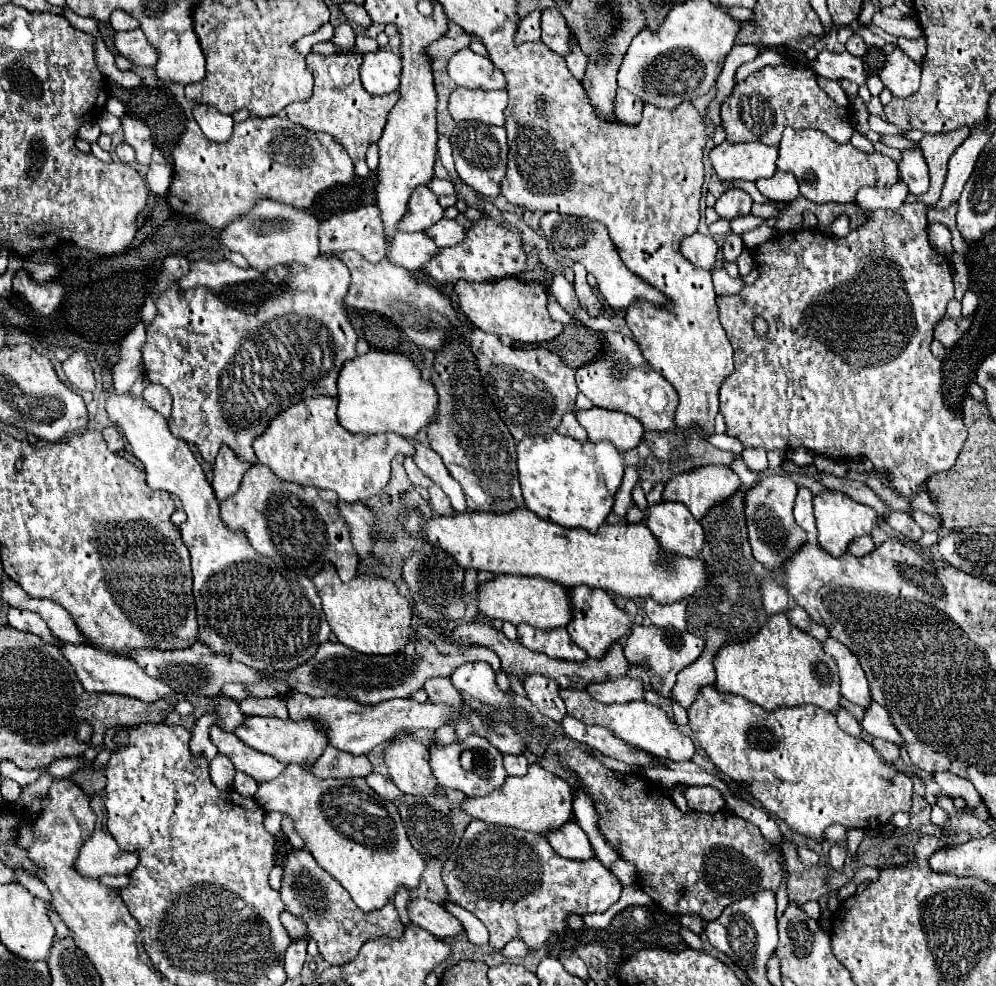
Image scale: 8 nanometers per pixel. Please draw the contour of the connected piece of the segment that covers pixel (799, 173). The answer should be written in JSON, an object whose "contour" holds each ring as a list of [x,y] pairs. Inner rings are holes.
{"contour":[[[786,128],[780,140],[778,170],[792,172],[800,184],[800,194],[816,204],[854,202],[854,196],[864,186],[892,186],[898,182],[898,164],[880,154],[864,154],[852,144],[836,144],[828,136],[816,130],[794,130]]]}

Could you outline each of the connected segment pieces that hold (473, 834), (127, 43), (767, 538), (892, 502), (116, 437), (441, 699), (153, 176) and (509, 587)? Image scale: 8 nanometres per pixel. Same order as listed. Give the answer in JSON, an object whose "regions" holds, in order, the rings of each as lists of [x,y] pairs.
{"regions":[[[[472,820],[468,824],[458,850],[444,864],[442,880],[450,892],[450,902],[472,912],[488,928],[490,946],[494,946],[496,950],[502,950],[514,936],[520,936],[528,944],[528,948],[540,948],[552,932],[564,932],[564,920],[568,914],[584,916],[606,912],[614,902],[618,902],[622,892],[622,884],[618,882],[618,878],[596,858],[568,860],[558,856],[548,840],[540,834],[484,824],[482,820]]],[[[142,28],[128,30],[128,32],[116,32],[114,36],[116,48],[122,56],[130,58],[136,66],[154,66],[158,60],[158,50],[152,48],[148,38],[144,36]]],[[[778,474],[762,476],[752,488],[744,492],[744,516],[752,554],[770,570],[780,568],[780,564],[806,542],[806,532],[794,522],[792,516],[796,492],[798,486],[788,476]]],[[[878,475],[870,477],[866,483],[887,505],[887,511],[882,518],[883,521],[886,522],[888,516],[893,512],[909,511],[909,502],[884,483],[884,480]]],[[[116,426],[104,428],[104,430],[102,430],[102,436],[104,436],[104,440],[106,440],[106,444],[108,444],[108,448],[110,448],[112,452],[120,452],[120,450],[124,448],[124,444],[126,444],[124,434],[122,434],[120,428],[116,428]]],[[[432,678],[432,680],[428,680],[424,684],[424,690],[428,694],[428,702],[432,702],[432,704],[446,704],[454,712],[460,712],[462,696],[452,686],[450,678]]],[[[151,164],[146,175],[150,192],[159,197],[165,196],[172,183],[172,175],[173,171],[170,164]]],[[[492,576],[490,580],[478,584],[476,606],[484,618],[512,622],[516,626],[526,622],[540,630],[552,630],[570,622],[568,590],[560,588],[560,584],[548,584],[548,580],[526,576]]]]}

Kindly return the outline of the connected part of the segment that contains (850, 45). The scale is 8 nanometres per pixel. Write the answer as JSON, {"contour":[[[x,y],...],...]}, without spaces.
{"contour":[[[854,34],[854,36],[850,36],[848,42],[846,42],[846,50],[848,50],[850,54],[854,54],[854,56],[864,56],[864,52],[866,52],[866,42],[862,40],[860,34]]]}

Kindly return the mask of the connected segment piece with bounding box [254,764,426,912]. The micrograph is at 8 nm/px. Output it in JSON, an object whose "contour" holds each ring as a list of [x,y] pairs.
{"contour":[[[288,764],[276,780],[258,786],[254,800],[266,812],[280,812],[282,816],[292,818],[294,830],[304,840],[308,852],[332,878],[344,884],[344,888],[350,892],[352,900],[358,904],[362,912],[382,908],[390,898],[394,898],[398,886],[406,886],[412,890],[420,884],[420,874],[424,872],[426,864],[422,856],[412,848],[398,810],[390,800],[380,800],[380,796],[376,796],[376,792],[368,788],[364,778],[320,780],[312,772],[300,768],[298,764]]]}

